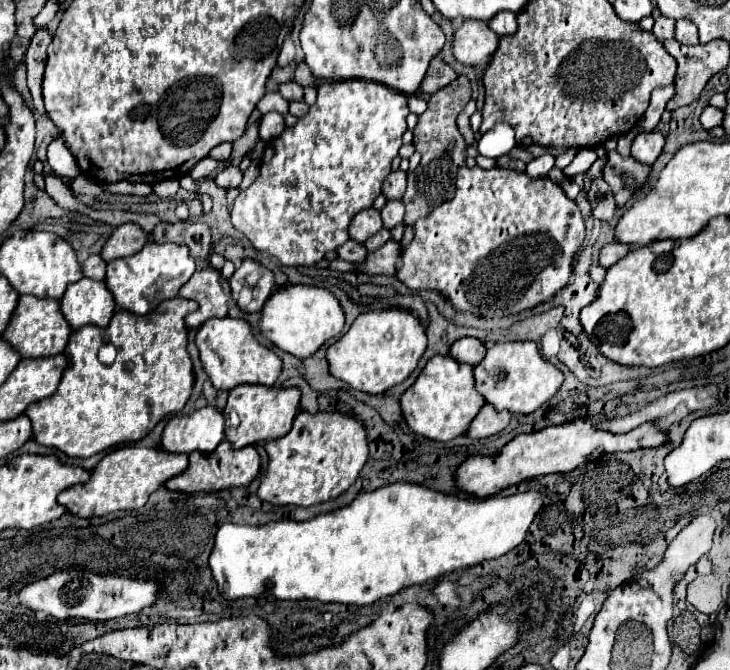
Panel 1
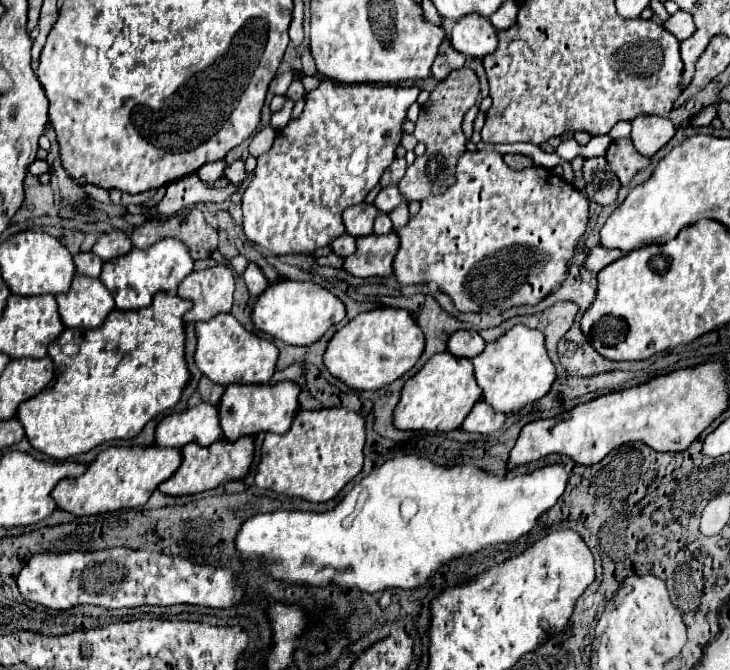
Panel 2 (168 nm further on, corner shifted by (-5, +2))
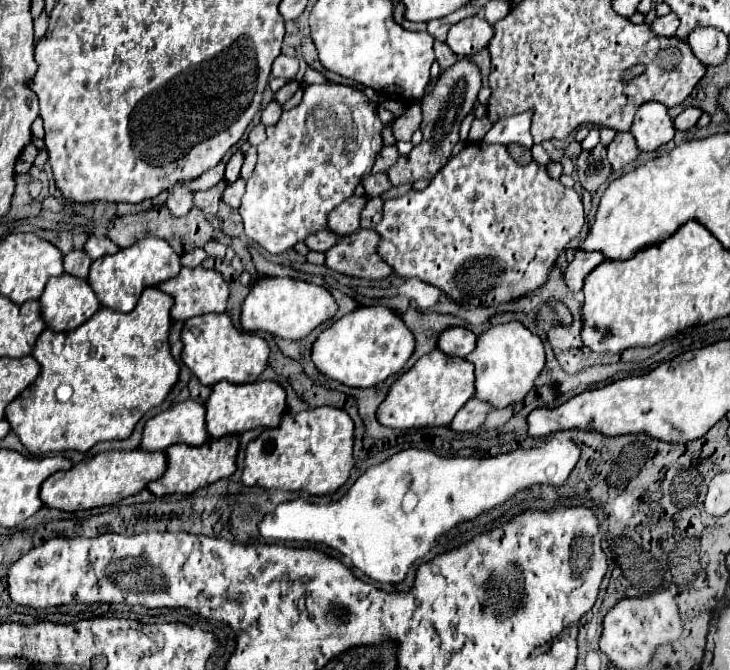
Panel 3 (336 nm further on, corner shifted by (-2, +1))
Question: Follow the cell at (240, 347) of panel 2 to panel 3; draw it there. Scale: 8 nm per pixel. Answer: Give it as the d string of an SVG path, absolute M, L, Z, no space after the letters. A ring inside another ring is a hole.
M211 313L185 321L181 331L181 361L193 371L203 385L215 385L219 381L229 383L253 383L267 367L269 345L263 337L253 333L241 333L233 327L227 313Z

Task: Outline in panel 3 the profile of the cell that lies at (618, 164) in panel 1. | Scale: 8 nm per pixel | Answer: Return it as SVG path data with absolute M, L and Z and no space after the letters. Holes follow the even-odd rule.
M617 131L615 139L607 145L607 157L613 169L625 169L633 165L637 155L639 155L639 149L629 131Z

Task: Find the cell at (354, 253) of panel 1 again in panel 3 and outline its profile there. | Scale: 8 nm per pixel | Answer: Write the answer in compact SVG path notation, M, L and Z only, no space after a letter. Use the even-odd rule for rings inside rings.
M321 229L317 233L311 233L307 235L305 239L305 245L311 249L311 251L327 251L331 245L335 245L339 237L335 233L331 233L329 229Z

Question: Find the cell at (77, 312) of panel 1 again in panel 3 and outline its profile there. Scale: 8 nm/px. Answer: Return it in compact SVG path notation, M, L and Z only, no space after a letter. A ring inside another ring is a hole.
M63 273L49 281L45 293L39 297L39 307L51 331L71 331L87 321L101 305L85 279Z

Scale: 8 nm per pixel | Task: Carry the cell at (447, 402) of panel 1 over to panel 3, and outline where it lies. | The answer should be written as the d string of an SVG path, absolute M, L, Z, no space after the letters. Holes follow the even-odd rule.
M435 349L427 357L421 357L407 373L403 373L389 389L383 403L377 407L377 421L385 427L397 427L397 429L411 429L411 427L441 427L449 425L455 413L475 395L475 377L473 377L473 365L465 359L449 357L443 351Z

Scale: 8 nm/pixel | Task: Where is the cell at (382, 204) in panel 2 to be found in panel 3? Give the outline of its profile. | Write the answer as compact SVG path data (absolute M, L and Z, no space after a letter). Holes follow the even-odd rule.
M369 173L369 175L363 177L361 185L365 187L367 197L379 197L381 193L385 193L391 187L391 183L387 179L387 173L377 173L377 175Z

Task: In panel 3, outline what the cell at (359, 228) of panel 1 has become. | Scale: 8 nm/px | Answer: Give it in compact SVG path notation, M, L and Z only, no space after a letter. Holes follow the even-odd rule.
M349 197L341 205L337 205L327 217L327 229L335 235L349 235L359 229L359 215L365 205L365 197Z

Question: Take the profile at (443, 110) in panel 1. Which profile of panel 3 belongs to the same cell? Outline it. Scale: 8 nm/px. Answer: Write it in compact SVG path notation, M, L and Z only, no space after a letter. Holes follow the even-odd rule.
M467 57L459 59L455 65L451 65L449 69L445 69L439 75L439 81L431 89L431 93L427 93L421 99L423 141L417 147L413 147L409 155L399 157L395 161L395 165L389 167L387 175L389 175L391 185L399 185L399 183L405 183L405 181L417 181L417 179L429 179L429 177L439 173L439 169L449 161L451 149L459 141L459 125L473 111L479 89L481 89L479 67L477 67L477 63L473 63Z

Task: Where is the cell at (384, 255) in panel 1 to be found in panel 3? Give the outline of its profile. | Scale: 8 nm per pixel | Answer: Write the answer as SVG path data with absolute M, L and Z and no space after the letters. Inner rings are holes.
M357 229L351 235L339 237L339 241L325 251L325 265L337 273L345 273L351 277L361 277L361 279L389 277L391 267L377 255L377 243L379 243L379 235L373 229Z

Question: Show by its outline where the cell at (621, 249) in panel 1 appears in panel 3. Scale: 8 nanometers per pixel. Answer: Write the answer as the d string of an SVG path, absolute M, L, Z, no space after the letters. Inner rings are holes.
M577 251L575 253L575 259L567 265L565 273L563 273L563 279L567 283L567 287L571 291L581 291L583 287L583 279L603 261L605 257L601 253L587 253L587 251Z

